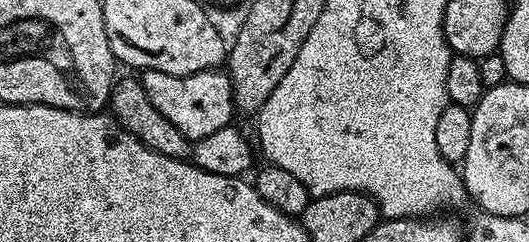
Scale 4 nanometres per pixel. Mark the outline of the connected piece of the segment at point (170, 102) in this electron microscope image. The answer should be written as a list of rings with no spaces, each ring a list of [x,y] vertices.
[[[220,69],[204,70],[198,74],[187,76],[171,76],[167,72],[146,70],[140,75],[143,88],[147,92],[147,100],[183,132],[191,140],[211,136],[211,132],[219,132],[219,128],[230,125],[234,121],[233,85],[228,73]]]

